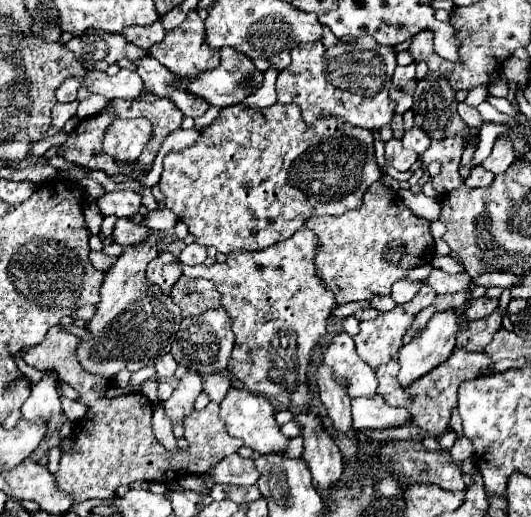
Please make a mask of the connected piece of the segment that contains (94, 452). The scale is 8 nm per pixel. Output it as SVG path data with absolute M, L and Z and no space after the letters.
M52 327L38 347L28 347L24 351L24 361L40 371L56 369L60 381L71 385L80 395L82 403L88 408L86 417L82 417L72 433L74 451L62 453L60 469L54 475L56 483L62 491L86 499L108 499L114 495L116 487L130 485L132 481L158 481L170 483L178 481L180 475L204 473L212 463L220 463L220 459L236 453L242 447L242 439L234 439L224 431L224 421L220 419L218 403L208 403L202 410L194 410L183 422L184 437L189 443L188 451L166 451L164 445L152 433L152 403L142 393L128 393L114 399L106 399L106 391L110 381L102 375L94 375L84 371L74 359L76 335L60 331L60 327Z

